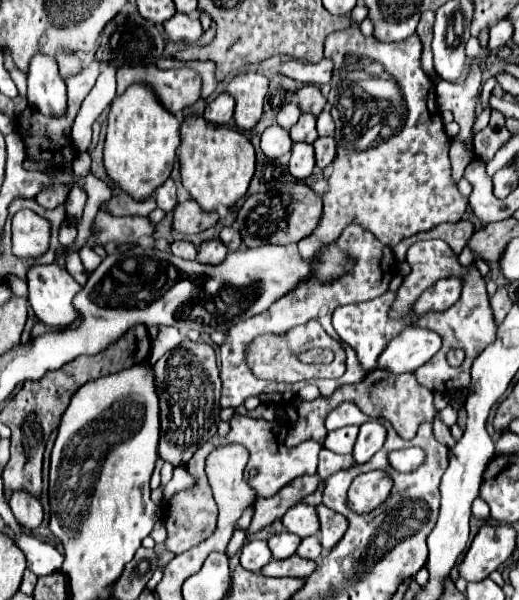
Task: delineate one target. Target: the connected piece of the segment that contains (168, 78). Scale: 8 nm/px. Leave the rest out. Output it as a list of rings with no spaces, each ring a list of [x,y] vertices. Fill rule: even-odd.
[[[121,67],[117,71],[117,93],[123,93],[135,81],[149,83],[161,103],[175,115],[199,101],[203,87],[201,77],[193,69],[163,71],[157,67]]]

